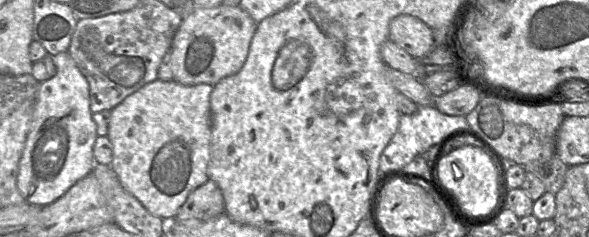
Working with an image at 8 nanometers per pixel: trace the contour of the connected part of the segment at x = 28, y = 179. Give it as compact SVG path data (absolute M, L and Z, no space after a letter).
M68 51L52 58L56 75L39 85L17 174L17 188L25 202L40 207L56 201L77 181L92 172L95 166L93 147L98 137L90 111L86 78Z

